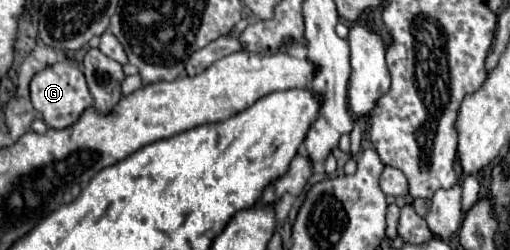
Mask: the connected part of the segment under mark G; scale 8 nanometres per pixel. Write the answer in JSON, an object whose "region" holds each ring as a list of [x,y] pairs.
{"region":[[[59,61],[55,65],[49,65],[33,75],[31,79],[31,103],[41,113],[43,121],[51,129],[65,129],[77,123],[81,113],[93,105],[93,97],[89,95],[85,77],[79,69],[77,61]]]}

